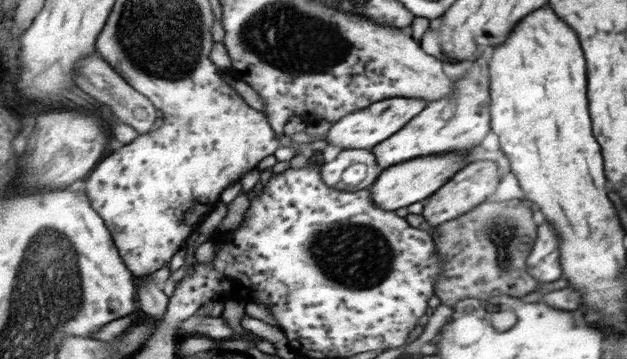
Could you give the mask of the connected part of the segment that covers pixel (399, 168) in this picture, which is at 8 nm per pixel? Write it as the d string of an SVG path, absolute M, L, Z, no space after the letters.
M460 151L446 152L438 156L418 156L404 163L391 165L378 174L372 185L369 185L373 204L384 211L394 212L398 207L425 200L439 187L442 187L459 169L465 166L465 153Z

